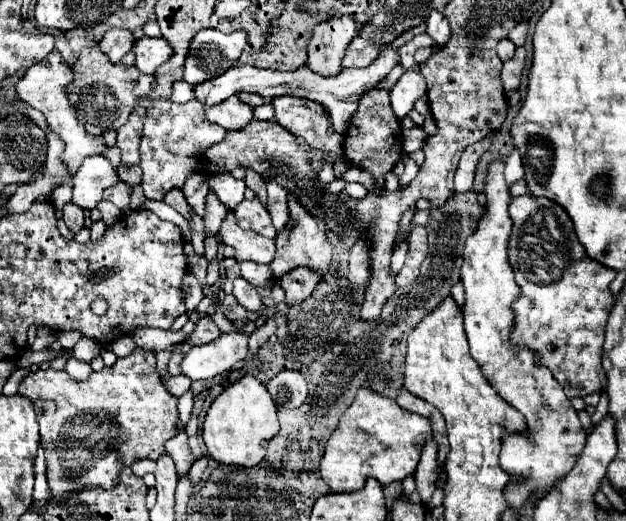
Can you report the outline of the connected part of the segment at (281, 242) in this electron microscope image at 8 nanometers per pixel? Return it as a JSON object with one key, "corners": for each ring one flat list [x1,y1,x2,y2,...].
{"corners":[[288,196,290,200,290,218,300,218,300,222,290,222,282,232,278,232,276,236,276,258,270,262,272,272,276,276,284,276,286,272,294,270,294,268,310,268,314,272,318,272,320,276,324,276,330,268,330,260,332,260,332,246,326,240,326,234,318,228,318,224,314,222,314,218,310,218,310,214,300,206,300,202,292,196]]}

